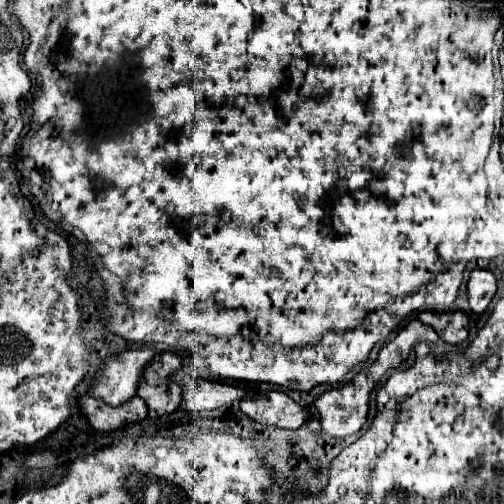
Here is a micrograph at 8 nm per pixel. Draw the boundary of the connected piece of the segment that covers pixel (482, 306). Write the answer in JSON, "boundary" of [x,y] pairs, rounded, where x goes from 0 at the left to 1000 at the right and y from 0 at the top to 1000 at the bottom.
{"boundary":[[[938,536],[931,548],[927,563],[927,587],[931,587],[931,607],[942,623],[958,623],[986,575],[982,548],[966,536]]]}

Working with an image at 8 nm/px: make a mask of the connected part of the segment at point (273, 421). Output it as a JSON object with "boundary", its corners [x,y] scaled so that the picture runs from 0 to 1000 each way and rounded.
{"boundary":[[[538,774],[526,786],[514,786],[510,794],[478,794],[478,813],[494,829],[526,845],[550,845],[573,853],[601,845],[617,829],[609,810],[601,810],[597,802],[589,802],[554,774]]]}

